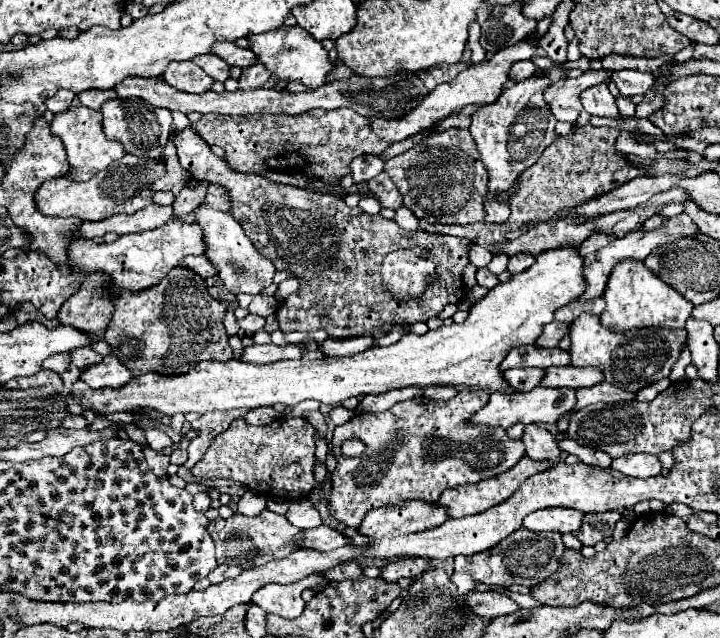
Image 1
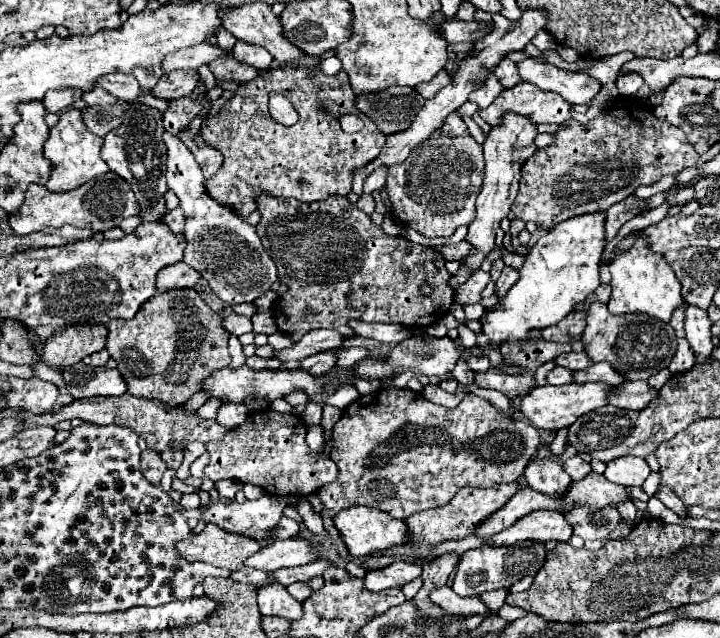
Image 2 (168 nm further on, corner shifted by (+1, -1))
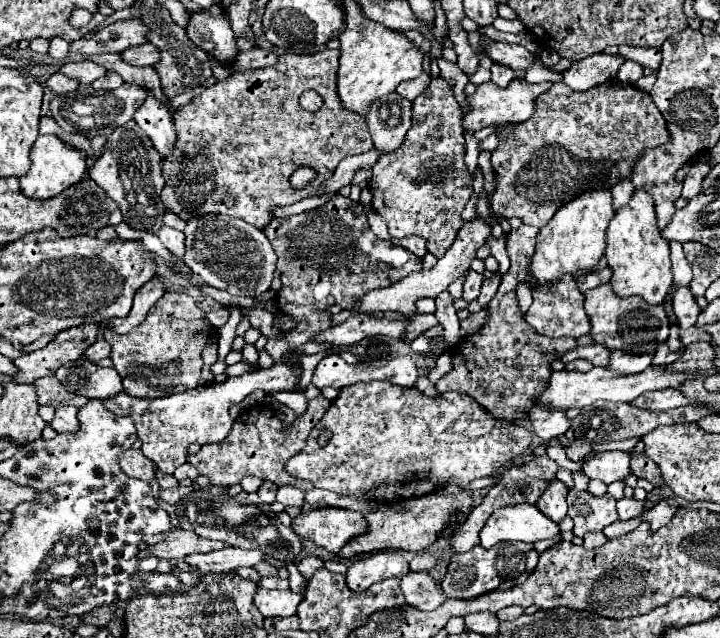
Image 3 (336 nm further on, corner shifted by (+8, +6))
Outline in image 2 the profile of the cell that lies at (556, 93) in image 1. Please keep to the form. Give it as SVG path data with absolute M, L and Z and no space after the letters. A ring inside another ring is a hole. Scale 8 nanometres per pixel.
M517 83L511 89L503 89L497 99L485 107L479 109L479 115L485 123L491 127L501 125L501 119L505 113L513 111L517 115L529 117L533 123L557 123L561 125L565 119L569 119L571 105L561 99L561 95L553 91L543 91L533 83Z

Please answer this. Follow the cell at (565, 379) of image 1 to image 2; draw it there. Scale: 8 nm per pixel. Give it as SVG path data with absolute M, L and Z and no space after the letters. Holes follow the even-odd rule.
M595 363L587 369L581 369L581 371L575 371L573 373L575 381L577 383L589 383L589 381L603 381L603 383L609 383L613 387L625 383L625 377L619 375L619 371L613 369L613 365L609 363Z

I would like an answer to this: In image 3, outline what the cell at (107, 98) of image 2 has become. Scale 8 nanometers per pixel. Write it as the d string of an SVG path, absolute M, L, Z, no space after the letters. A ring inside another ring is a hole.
M108 72L104 78L100 78L100 80L96 80L96 82L94 82L94 88L114 90L114 88L118 88L118 86L122 86L122 84L124 84L124 80L122 80L116 72Z

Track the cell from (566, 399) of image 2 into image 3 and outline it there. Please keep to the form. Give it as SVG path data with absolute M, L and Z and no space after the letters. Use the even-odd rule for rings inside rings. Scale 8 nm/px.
M652 366L640 374L628 374L628 376L608 372L606 368L592 368L590 372L560 370L560 372L552 372L546 392L542 392L542 396L538 396L538 400L534 404L540 408L546 408L546 410L570 410L570 408L586 408L586 406L594 404L596 400L632 402L634 398L638 398L640 394L650 392L650 390L662 390L668 386L678 388L686 378L692 378L692 374L670 374L666 368L660 368L660 366Z

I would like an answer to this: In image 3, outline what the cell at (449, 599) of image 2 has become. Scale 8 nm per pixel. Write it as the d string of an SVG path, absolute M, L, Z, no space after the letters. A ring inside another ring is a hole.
M428 572L406 574L400 580L400 588L406 596L406 602L418 610L434 610L446 602L446 594L438 580L434 580Z

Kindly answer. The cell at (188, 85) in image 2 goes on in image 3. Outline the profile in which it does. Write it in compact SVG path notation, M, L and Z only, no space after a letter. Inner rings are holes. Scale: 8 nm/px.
M80 84L74 92L54 96L50 102L52 118L60 124L62 130L72 134L82 134L86 138L92 136L108 136L114 126L124 126L134 112L142 106L142 100L146 98L146 88L138 84L122 84L116 90L94 90L92 86Z

